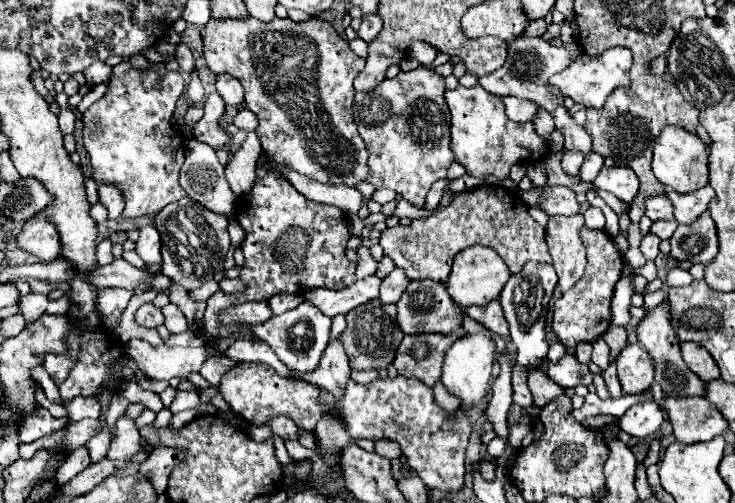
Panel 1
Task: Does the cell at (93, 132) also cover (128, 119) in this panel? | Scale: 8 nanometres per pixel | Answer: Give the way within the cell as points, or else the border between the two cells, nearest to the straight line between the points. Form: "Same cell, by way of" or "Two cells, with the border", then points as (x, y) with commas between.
Same cell, by way of (110, 117)

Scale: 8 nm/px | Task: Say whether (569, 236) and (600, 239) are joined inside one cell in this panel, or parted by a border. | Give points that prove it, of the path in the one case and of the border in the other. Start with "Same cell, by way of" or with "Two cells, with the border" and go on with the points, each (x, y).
Two cells, with the border (563, 293), (572, 288), (584, 276), (587, 252), (580, 238), (580, 230), (585, 227)

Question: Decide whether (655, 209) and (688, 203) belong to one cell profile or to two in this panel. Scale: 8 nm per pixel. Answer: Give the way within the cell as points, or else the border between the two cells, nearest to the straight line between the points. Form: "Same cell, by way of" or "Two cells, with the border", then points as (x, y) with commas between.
Two cells, with the border (665, 193), (670, 197), (670, 200), (674, 205), (675, 219)

